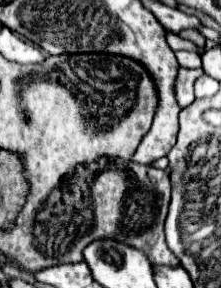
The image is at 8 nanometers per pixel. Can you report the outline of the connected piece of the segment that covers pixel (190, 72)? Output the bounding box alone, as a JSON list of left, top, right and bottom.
[174,67,202,107]

